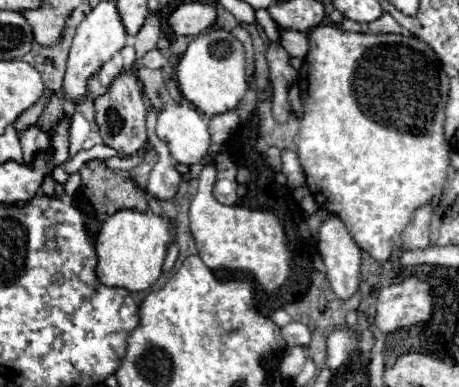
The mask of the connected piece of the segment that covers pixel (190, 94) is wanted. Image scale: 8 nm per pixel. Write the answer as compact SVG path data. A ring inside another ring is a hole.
M214 26L206 34L196 36L188 44L176 70L178 70L176 72L178 88L180 88L182 96L188 102L192 102L208 118L234 110L248 90L244 46L232 36L232 32L228 32L220 26Z

